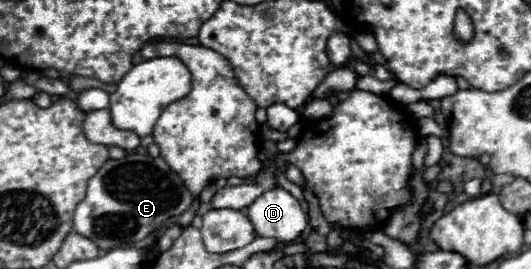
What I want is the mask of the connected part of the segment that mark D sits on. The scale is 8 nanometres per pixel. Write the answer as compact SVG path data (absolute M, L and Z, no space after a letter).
M279 186L263 192L247 208L247 216L259 236L277 238L283 244L297 240L307 226L307 214L299 200Z

